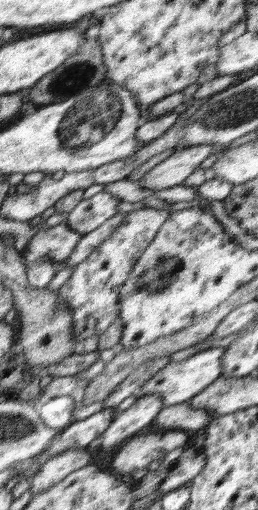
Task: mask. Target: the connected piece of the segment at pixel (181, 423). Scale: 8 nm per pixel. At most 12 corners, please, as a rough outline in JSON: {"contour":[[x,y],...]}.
{"contour":[[189,401],[165,406],[149,428],[194,432],[211,422],[211,413]]}

